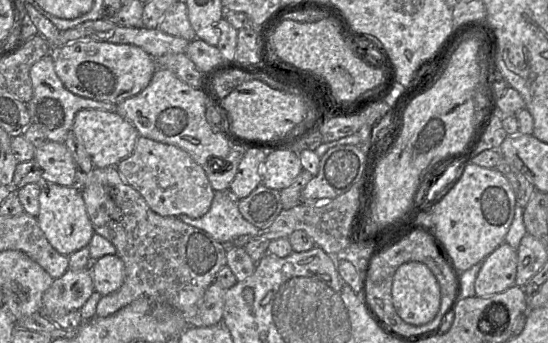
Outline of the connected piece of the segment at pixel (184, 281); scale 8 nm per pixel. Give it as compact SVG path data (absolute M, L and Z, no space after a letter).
M94 167L81 189L81 194L94 232L116 247L116 255L125 266L122 286L116 292L101 297L96 307L96 317L111 316L133 301L147 298L151 302L174 307L187 322L193 318L198 313L206 289L215 281L218 271L227 265L227 246L216 241L204 230L185 224L178 217L163 217L152 211L142 195L124 181L117 167Z

